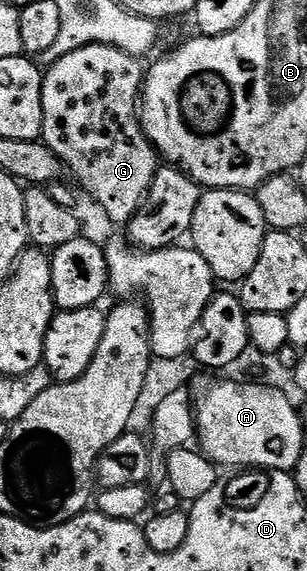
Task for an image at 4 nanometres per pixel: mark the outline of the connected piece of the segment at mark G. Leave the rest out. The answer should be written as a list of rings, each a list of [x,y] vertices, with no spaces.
[[[93,44],[92,46],[76,50],[60,60],[53,61],[49,65],[50,69],[47,67],[43,75],[43,132],[40,139],[41,143],[47,144],[54,151],[60,158],[63,169],[69,175],[71,172],[75,176],[73,179],[76,181],[77,187],[89,199],[91,196],[110,215],[111,222],[122,224],[122,226],[129,225],[131,218],[136,215],[138,209],[146,201],[146,196],[150,193],[150,188],[154,184],[154,179],[158,176],[158,169],[160,167],[158,149],[154,147],[152,141],[146,137],[146,131],[142,129],[142,117],[140,115],[140,101],[142,100],[142,91],[144,89],[144,64],[143,68],[142,64],[143,61],[139,57],[128,54],[124,50],[113,48],[107,44]]]

